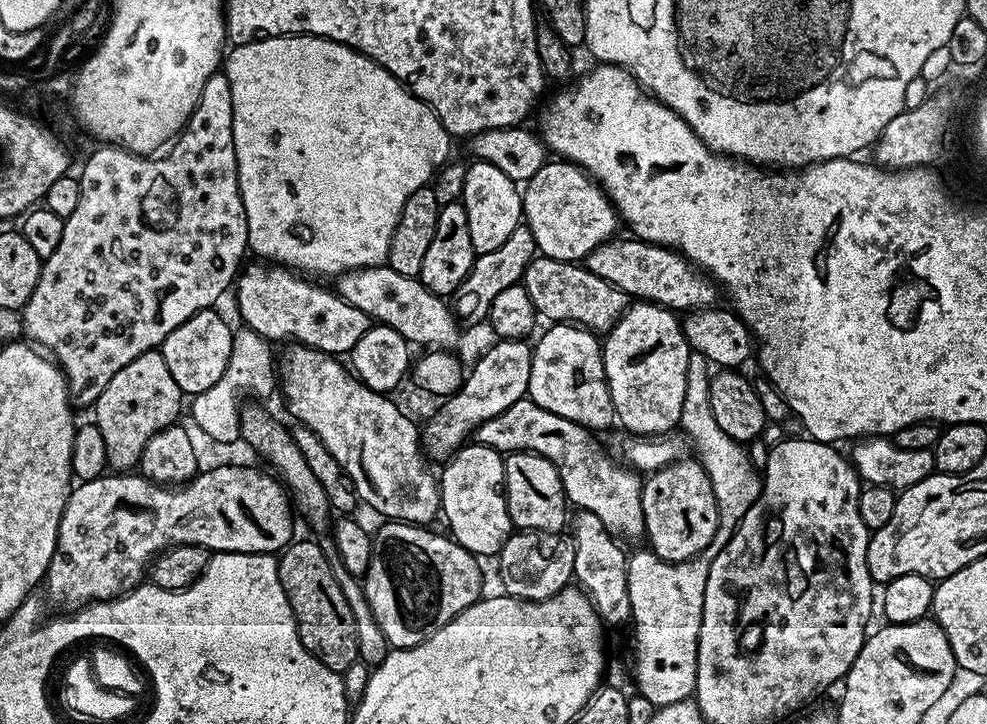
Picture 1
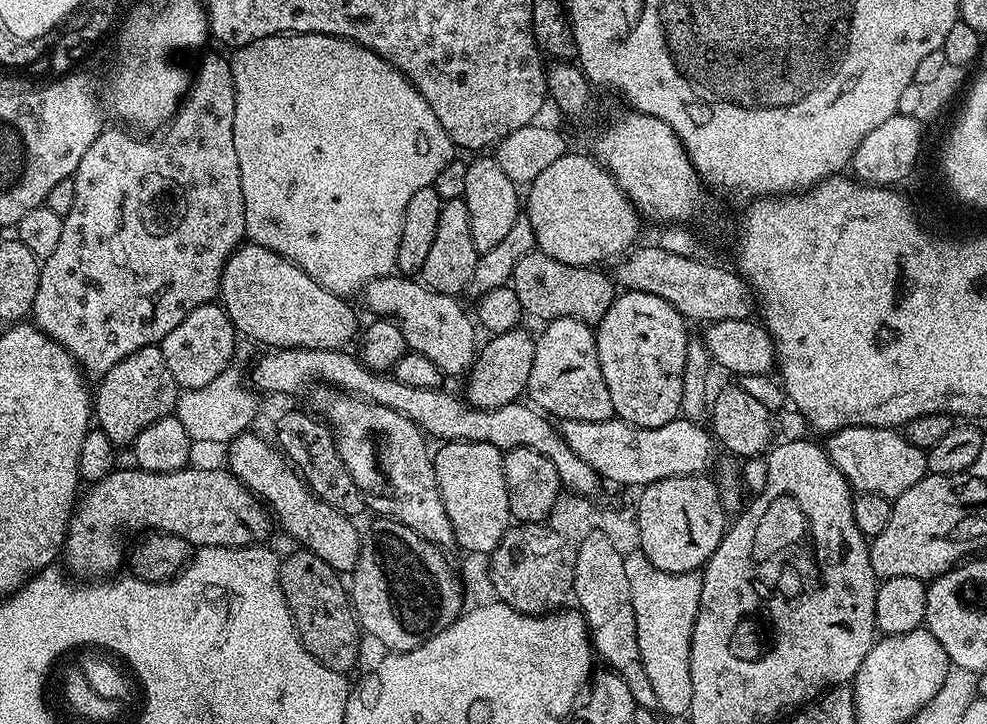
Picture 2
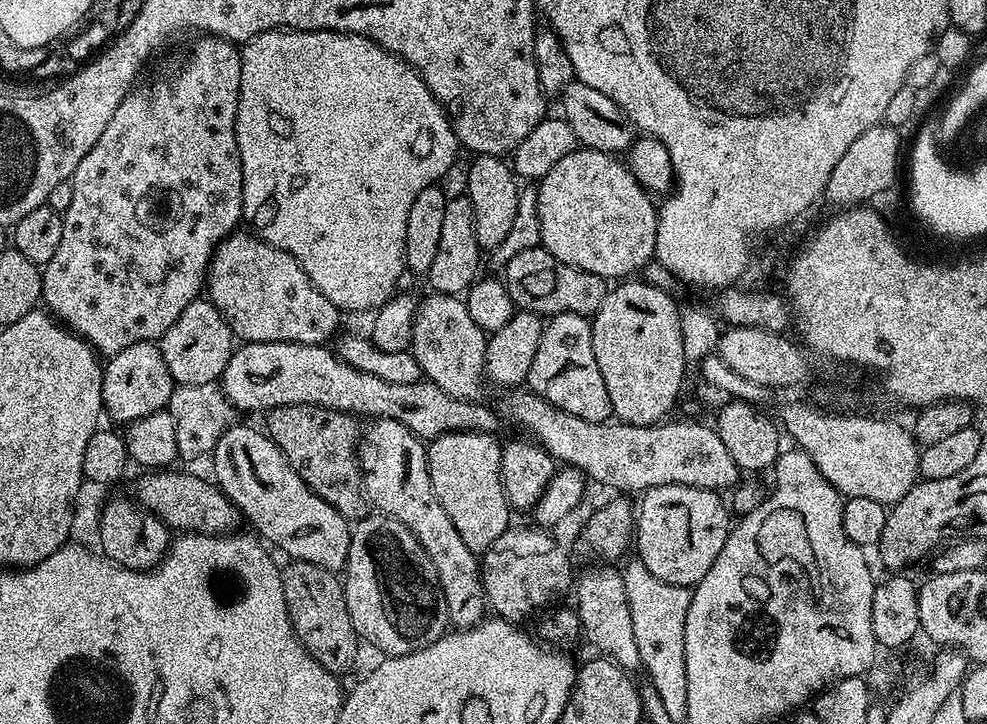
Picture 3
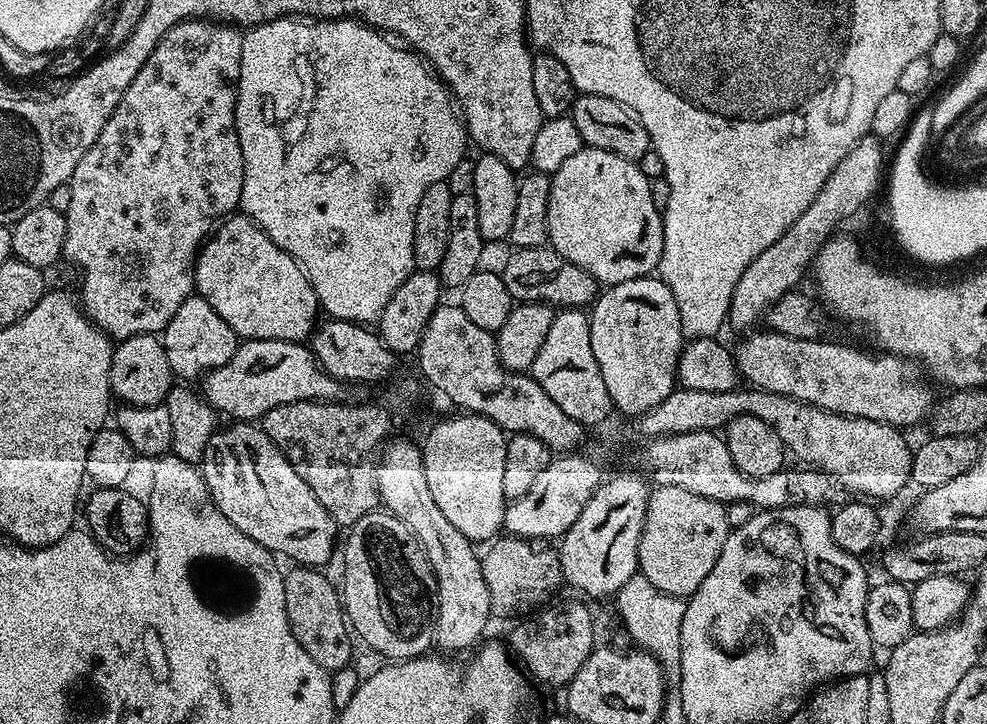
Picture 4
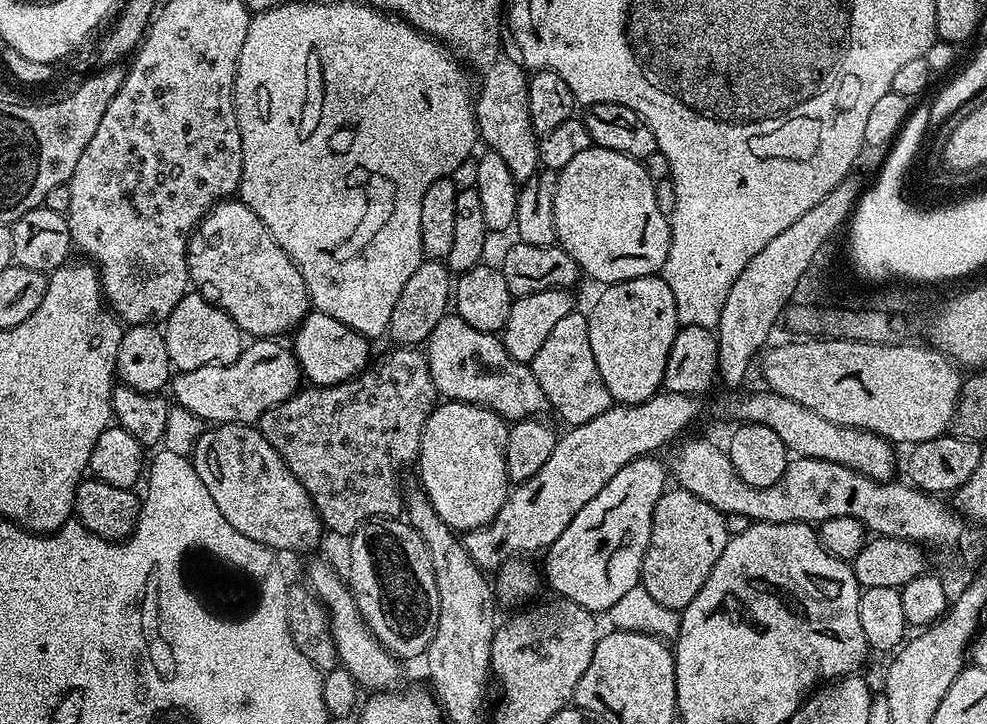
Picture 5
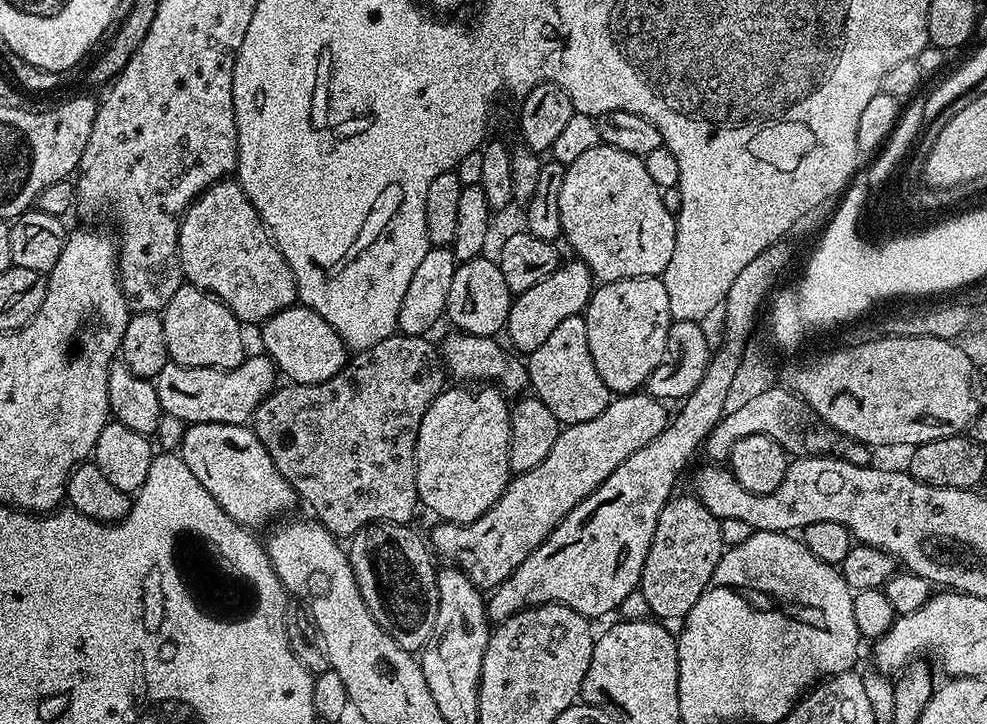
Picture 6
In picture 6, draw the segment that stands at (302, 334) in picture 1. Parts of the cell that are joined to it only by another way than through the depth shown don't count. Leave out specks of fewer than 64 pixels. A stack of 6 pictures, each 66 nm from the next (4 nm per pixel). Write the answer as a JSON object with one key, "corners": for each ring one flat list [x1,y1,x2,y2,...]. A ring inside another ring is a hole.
{"corners":[[225,178,211,184,192,205,184,211,180,219,178,234,180,251,180,270,183,279,196,288,201,288,221,302,236,315,236,319,245,325,259,326,284,308,291,308,297,303,296,279,278,250,272,233,254,210,250,198,240,189,235,179]]}

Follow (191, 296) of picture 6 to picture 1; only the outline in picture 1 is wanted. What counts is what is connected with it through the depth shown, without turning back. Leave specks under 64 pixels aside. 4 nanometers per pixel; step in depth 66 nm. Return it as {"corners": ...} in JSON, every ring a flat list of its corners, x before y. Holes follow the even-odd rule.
{"corners":[[209,310,186,318,186,322,178,326,178,330,170,330,170,334,158,349,166,358,166,366,170,369,174,382,178,382,181,393,192,398,210,389,210,386,214,386,222,378,230,361,234,328,233,325,228,325,218,313,219,311]]}

